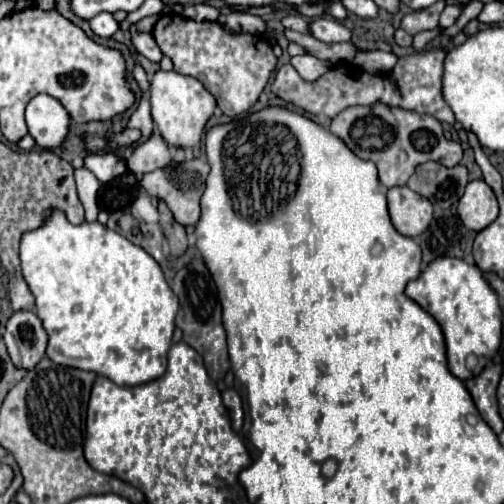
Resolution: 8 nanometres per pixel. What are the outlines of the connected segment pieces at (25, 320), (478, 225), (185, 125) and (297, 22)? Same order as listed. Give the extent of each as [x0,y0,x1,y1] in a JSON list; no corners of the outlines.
[[4,311,48,369],[458,181,498,231],[150,69,216,147],[282,13,310,33]]

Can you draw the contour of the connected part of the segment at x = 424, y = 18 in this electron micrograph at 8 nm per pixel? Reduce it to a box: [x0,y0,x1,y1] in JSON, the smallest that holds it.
[400,1,446,35]

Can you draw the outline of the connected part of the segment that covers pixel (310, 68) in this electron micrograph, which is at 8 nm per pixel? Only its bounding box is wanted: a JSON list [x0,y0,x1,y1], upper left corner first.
[290,55,330,81]

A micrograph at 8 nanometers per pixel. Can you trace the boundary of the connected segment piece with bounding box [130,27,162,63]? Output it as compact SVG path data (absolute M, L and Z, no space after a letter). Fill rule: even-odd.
M130 27L132 45L138 53L142 53L146 59L158 63L162 59L162 51L156 44L152 32L138 32L136 27Z

